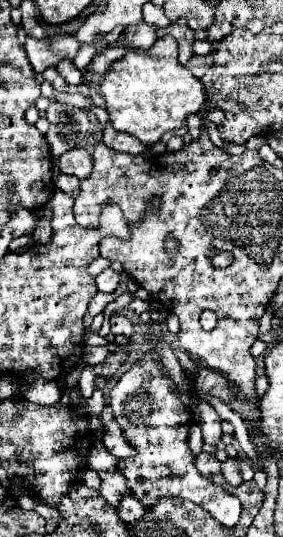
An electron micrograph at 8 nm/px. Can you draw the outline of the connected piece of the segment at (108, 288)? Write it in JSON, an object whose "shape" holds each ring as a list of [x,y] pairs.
{"shape":[[[105,269],[103,273],[97,275],[97,289],[103,293],[113,293],[117,289],[119,275],[113,269]]]}

